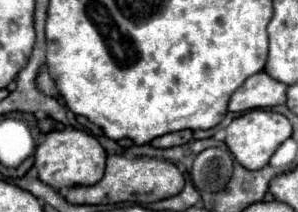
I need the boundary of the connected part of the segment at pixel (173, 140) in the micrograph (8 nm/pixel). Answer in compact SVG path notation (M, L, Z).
M185 129L185 131L175 131L175 133L167 133L167 135L161 135L157 139L153 139L149 145L151 147L159 147L159 149L169 149L169 147L177 147L177 145L185 145L191 141L191 131Z

